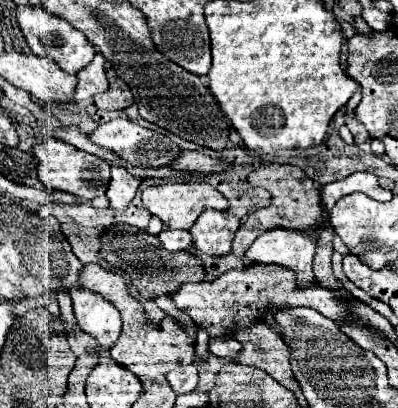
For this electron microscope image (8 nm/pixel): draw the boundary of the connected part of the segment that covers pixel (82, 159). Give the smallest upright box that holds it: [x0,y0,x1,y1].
[33,138,109,200]

